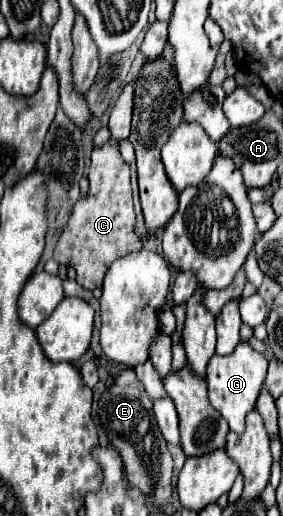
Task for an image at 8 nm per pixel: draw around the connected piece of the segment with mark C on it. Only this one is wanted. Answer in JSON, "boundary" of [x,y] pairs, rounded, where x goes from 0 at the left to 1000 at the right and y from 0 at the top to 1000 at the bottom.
{"boundary":[[[399,277],[336,285],[314,324],[314,370],[265,393],[251,424],[237,428],[237,440],[223,444],[194,479],[194,506],[208,514],[251,510],[272,525],[272,545],[322,564],[364,552],[371,529],[406,502],[505,479],[498,463],[470,448],[477,417],[456,335],[456,320],[435,312],[420,289]]]}

